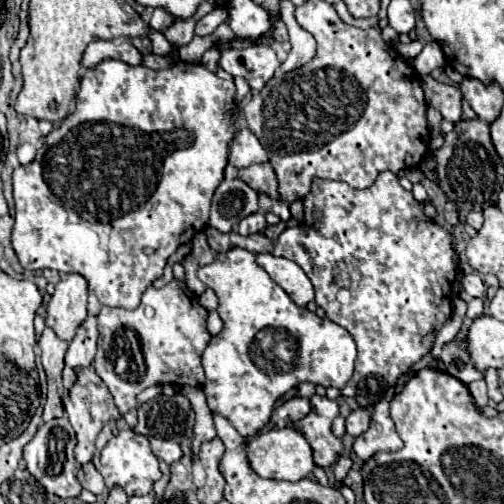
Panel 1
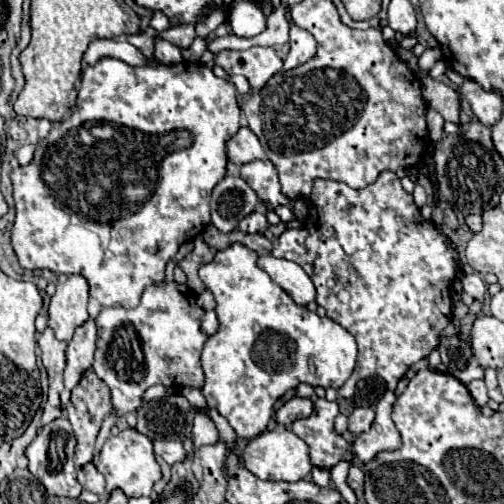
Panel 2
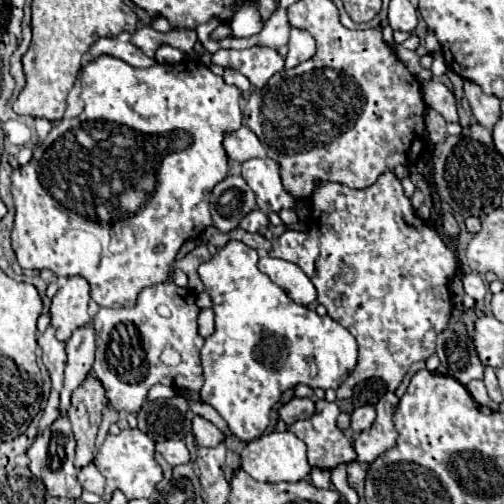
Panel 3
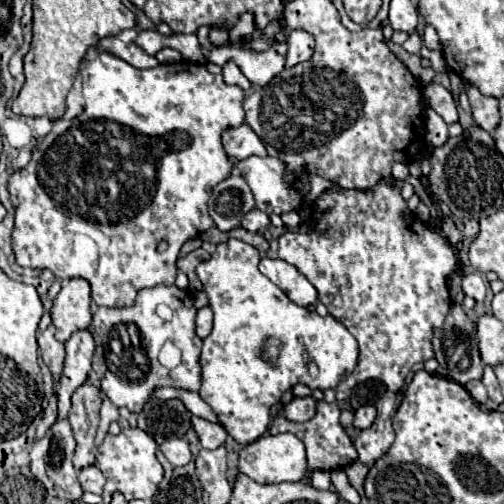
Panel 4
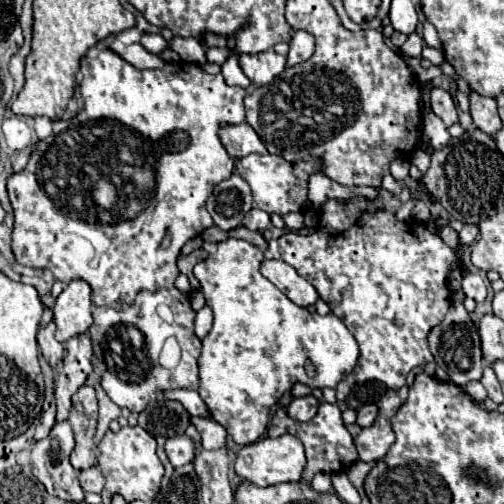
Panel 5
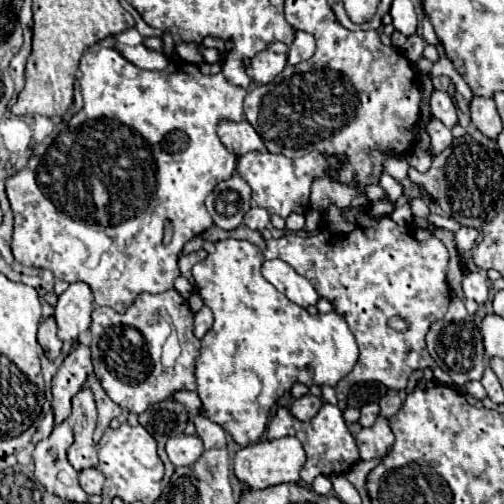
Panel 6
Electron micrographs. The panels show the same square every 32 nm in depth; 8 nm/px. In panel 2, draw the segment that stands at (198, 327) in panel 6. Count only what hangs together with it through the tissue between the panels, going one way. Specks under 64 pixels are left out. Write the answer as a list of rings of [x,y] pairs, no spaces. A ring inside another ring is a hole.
[[[214,310],[204,312],[204,316],[202,316],[202,320],[200,320],[200,326],[202,326],[202,332],[204,332],[206,336],[212,336],[212,334],[216,332],[216,328],[218,328],[218,324],[216,324],[216,312],[214,312]]]

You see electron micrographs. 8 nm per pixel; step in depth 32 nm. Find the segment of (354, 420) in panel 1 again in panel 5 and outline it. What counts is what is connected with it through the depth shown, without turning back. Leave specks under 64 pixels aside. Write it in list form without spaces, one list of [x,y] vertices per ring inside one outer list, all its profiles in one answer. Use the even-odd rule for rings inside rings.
[[[366,404],[366,406],[362,406],[362,408],[358,410],[358,420],[356,420],[356,424],[362,426],[362,428],[372,426],[374,420],[376,420],[376,416],[378,416],[378,406],[376,406],[376,404]]]

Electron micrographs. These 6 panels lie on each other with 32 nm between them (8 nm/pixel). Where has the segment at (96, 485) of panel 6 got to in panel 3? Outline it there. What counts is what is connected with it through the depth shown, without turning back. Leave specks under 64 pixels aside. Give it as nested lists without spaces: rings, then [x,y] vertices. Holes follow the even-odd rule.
[[[88,464],[78,472],[78,482],[82,484],[84,490],[90,490],[98,496],[104,494],[104,476],[100,474],[100,470],[94,464]]]

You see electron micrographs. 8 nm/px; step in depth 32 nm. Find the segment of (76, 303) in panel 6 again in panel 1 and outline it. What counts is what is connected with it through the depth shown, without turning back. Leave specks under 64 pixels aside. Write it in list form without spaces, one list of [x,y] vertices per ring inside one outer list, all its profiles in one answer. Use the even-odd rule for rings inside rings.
[[[68,274],[56,284],[56,292],[48,302],[46,326],[50,326],[60,340],[70,342],[76,328],[86,320],[88,282],[80,274]]]

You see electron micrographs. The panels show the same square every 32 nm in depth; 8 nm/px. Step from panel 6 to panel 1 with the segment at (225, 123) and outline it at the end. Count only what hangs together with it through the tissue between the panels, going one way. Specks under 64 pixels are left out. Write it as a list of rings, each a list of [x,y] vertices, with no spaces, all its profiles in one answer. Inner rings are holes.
[[[242,128],[228,146],[228,160],[236,168],[246,168],[248,164],[268,160],[268,156],[258,138],[248,128]]]

